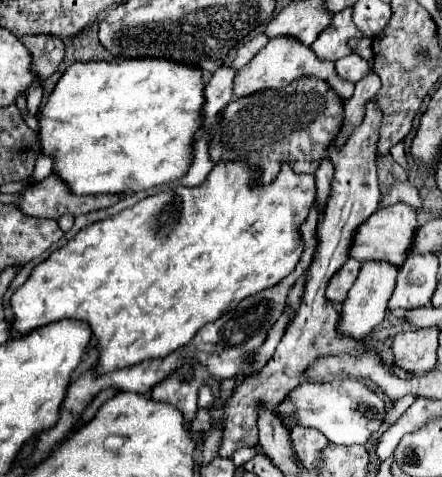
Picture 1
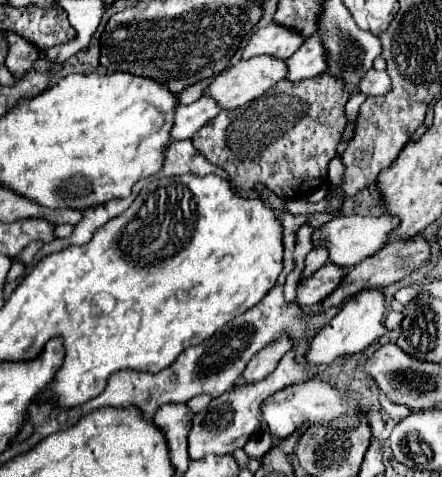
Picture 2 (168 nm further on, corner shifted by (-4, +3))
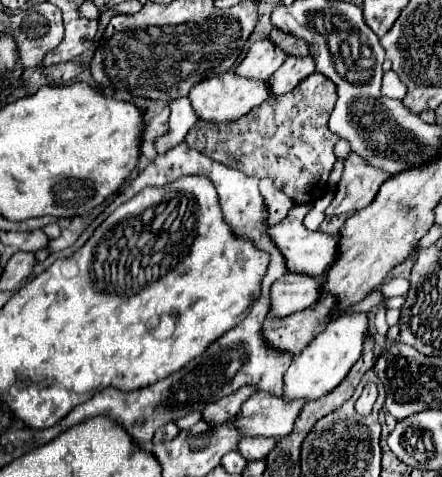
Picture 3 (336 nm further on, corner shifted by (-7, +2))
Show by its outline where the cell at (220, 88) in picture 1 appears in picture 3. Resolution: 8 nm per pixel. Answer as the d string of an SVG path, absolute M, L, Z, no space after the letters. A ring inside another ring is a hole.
M178 98L176 102L170 102L170 130L156 138L154 146L158 154L164 154L166 150L170 150L172 146L180 144L184 140L184 136L188 134L188 130L196 124L196 114L188 102L188 98Z

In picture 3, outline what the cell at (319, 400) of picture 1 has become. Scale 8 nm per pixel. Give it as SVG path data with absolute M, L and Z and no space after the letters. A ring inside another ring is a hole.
M256 392L240 408L234 426L242 438L284 438L290 434L302 406L284 406L280 396Z

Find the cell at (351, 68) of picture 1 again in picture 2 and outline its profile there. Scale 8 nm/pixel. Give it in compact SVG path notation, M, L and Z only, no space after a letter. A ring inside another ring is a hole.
M369 69L367 73L361 75L359 89L361 89L361 93L365 93L365 95L383 95L383 93L387 93L387 91L391 89L391 81L389 81L387 71Z

